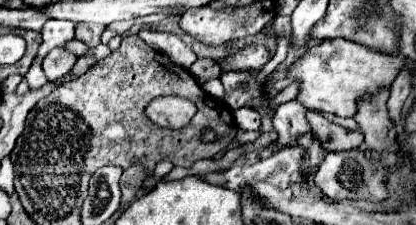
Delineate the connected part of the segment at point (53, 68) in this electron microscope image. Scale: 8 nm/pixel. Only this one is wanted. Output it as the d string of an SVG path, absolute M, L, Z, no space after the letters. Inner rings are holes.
M66 48L52 49L43 60L43 70L49 81L68 73L77 61L77 56Z

